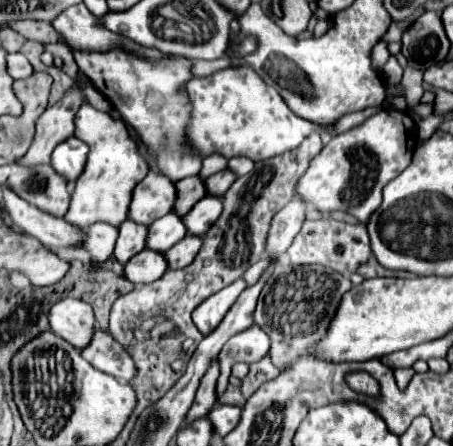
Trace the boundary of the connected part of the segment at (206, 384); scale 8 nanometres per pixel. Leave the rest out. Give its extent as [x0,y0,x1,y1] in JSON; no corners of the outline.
[186,361,220,425]

